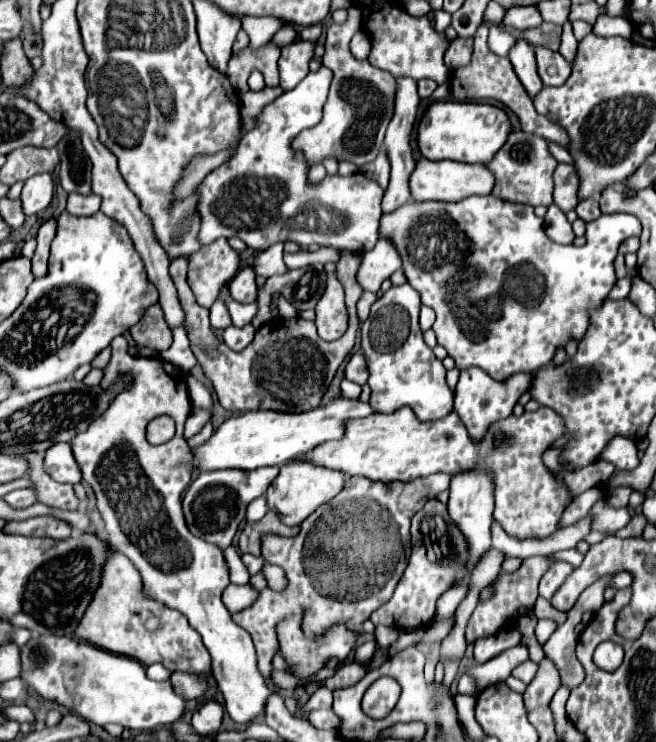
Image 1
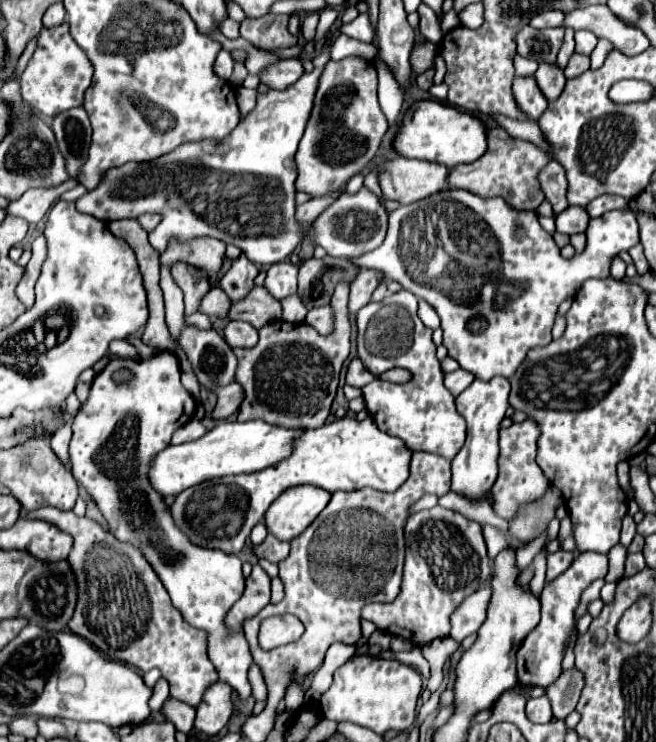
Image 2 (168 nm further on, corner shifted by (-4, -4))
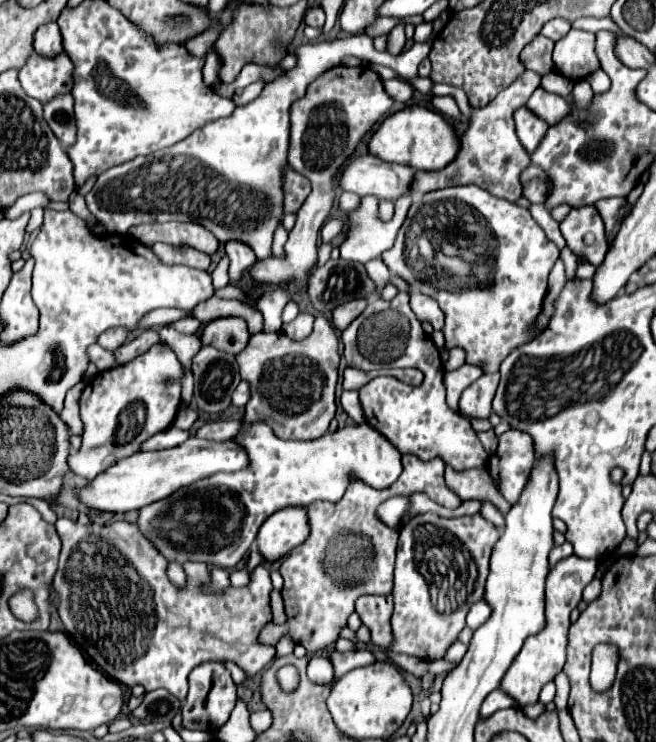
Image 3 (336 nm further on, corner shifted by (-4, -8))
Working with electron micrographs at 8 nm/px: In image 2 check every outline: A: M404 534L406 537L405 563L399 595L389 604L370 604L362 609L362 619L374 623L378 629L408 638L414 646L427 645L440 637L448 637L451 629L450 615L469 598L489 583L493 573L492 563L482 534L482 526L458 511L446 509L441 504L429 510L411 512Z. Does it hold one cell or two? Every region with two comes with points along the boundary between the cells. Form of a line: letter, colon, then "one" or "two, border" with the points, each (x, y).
A: one

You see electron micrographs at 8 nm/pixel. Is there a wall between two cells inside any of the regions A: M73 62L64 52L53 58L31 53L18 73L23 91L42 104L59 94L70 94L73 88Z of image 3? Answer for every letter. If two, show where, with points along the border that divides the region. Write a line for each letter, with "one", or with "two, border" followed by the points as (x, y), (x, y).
A: one

